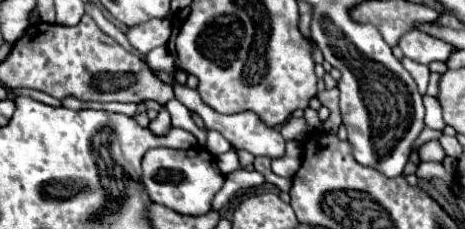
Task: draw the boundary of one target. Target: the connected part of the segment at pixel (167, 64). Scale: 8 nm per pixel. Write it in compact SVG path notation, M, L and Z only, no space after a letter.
M164 46L154 48L146 58L148 58L148 66L154 68L154 70L166 70L166 72L174 70L174 60Z

